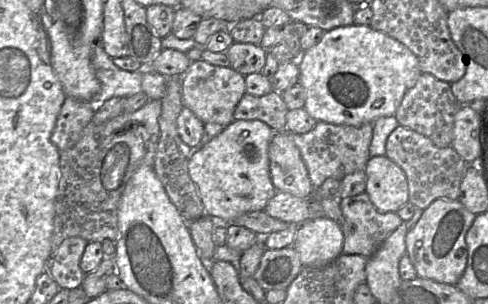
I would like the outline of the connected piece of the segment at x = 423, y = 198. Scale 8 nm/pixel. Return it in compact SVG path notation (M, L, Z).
M398 125L387 138L386 154L406 174L409 201L424 210L438 198L458 200L460 184L467 162L452 147L437 147L431 139L412 129Z

